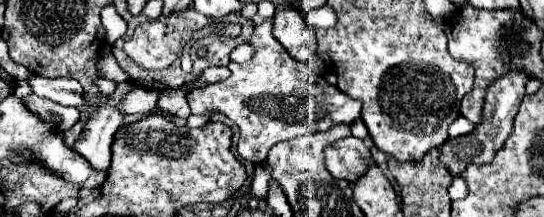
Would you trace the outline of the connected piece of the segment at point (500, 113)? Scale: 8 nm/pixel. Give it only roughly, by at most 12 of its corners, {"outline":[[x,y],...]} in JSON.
{"outline":[[509,72],[485,96],[483,122],[449,138],[439,160],[453,176],[487,164],[511,134],[527,74]]}

